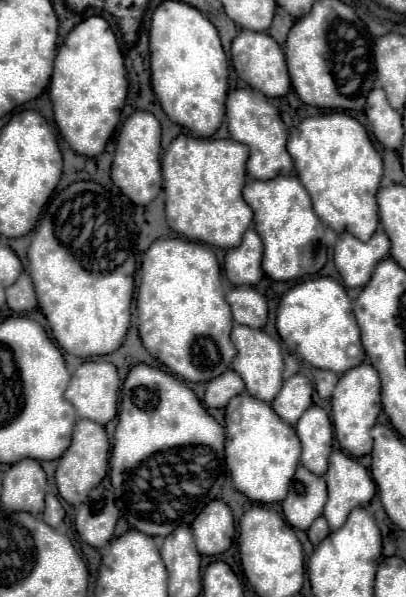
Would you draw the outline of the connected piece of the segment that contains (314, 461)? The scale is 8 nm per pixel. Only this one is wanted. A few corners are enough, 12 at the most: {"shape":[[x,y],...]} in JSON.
{"shape":[[311,406],[295,424],[301,464],[327,472],[333,426],[327,412]]}

